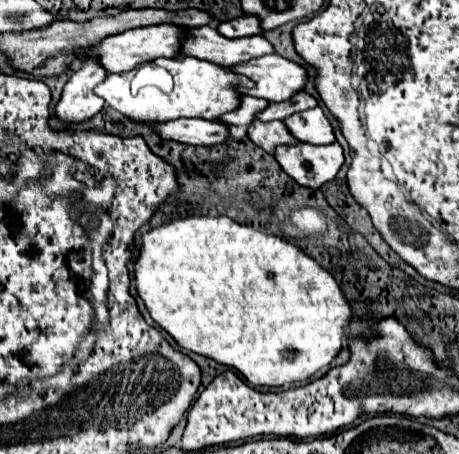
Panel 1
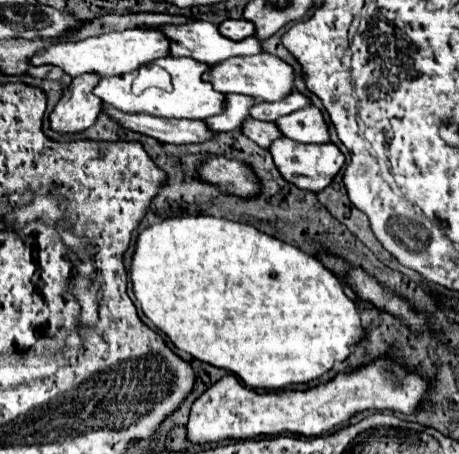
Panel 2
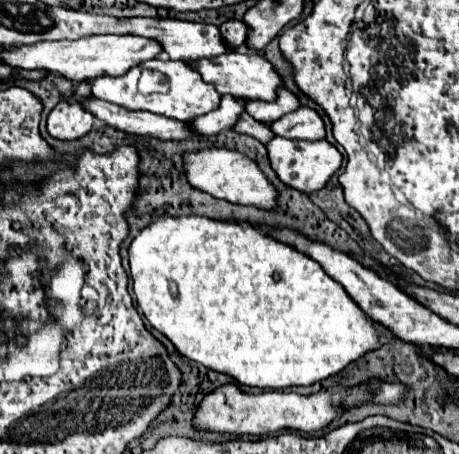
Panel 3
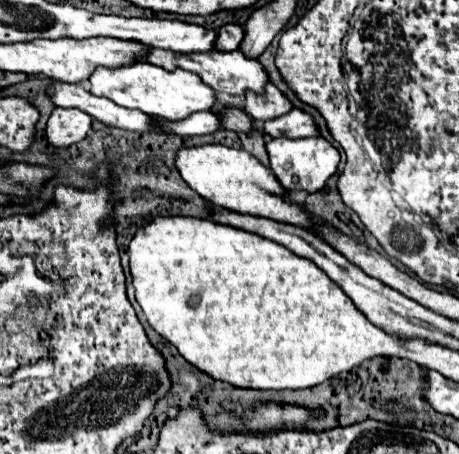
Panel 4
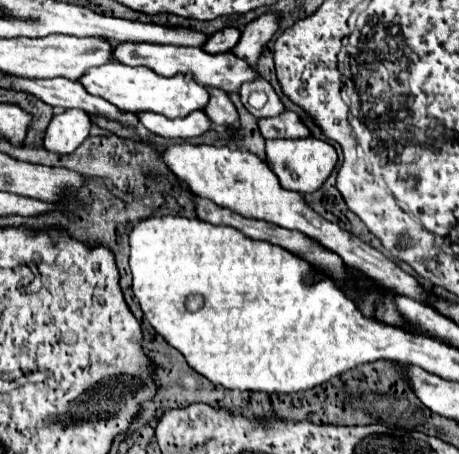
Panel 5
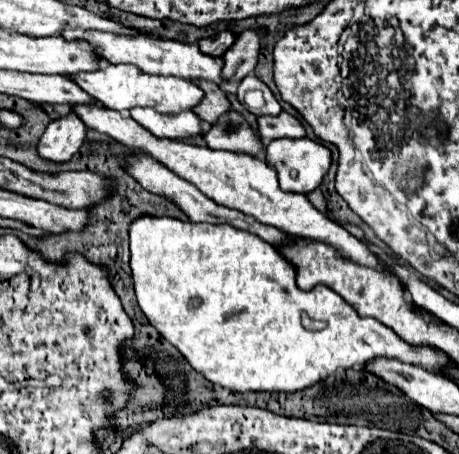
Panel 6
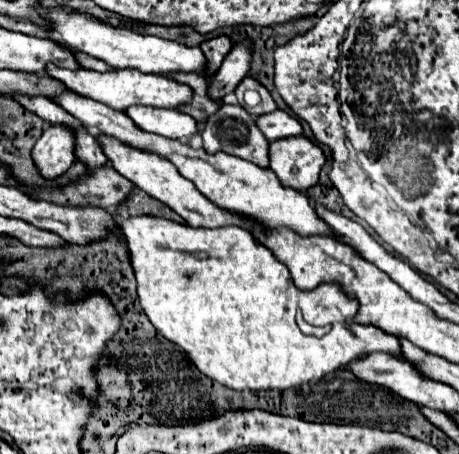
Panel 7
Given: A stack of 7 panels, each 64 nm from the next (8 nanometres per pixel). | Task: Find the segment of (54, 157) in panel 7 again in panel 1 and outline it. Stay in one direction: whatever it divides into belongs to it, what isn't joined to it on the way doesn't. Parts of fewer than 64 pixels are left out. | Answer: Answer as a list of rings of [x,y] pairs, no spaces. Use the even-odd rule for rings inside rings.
[[[84,62],[84,66],[76,70],[64,86],[62,98],[54,110],[56,118],[66,124],[82,124],[94,118],[102,110],[104,100],[100,100],[92,90],[106,78],[106,74],[108,72],[104,72],[98,62]]]

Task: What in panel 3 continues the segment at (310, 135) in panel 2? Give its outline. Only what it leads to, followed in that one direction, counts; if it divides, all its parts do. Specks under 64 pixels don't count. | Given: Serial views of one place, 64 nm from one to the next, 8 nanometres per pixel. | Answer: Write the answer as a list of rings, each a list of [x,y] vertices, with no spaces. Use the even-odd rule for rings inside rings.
[[[300,106],[294,112],[284,114],[280,120],[274,120],[270,124],[270,130],[276,136],[292,140],[322,140],[326,136],[322,118],[306,106]]]

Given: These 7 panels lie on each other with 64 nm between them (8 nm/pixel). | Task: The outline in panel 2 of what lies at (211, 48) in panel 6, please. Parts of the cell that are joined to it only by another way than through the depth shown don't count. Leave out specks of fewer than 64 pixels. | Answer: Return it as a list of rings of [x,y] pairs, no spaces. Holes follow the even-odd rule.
[[[224,20],[220,24],[220,32],[230,40],[244,40],[254,34],[254,26],[248,20]]]

